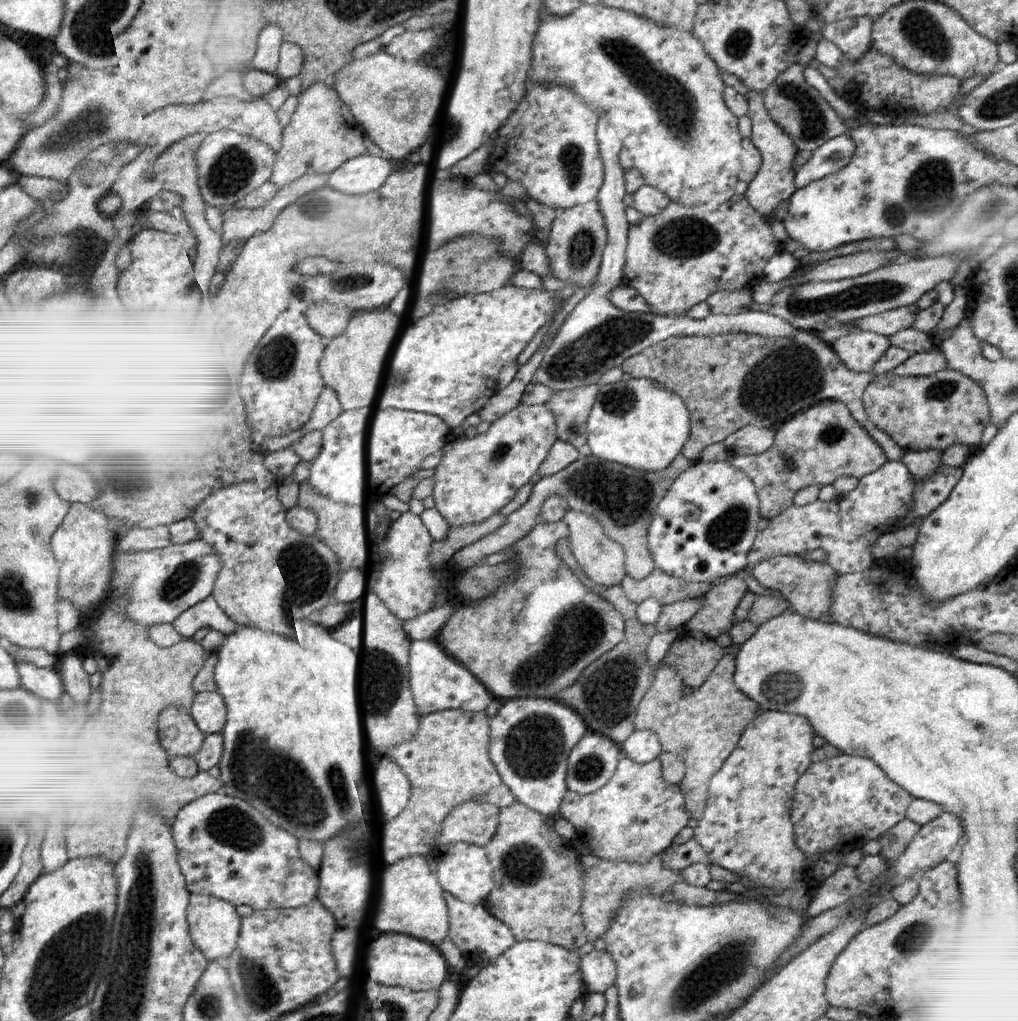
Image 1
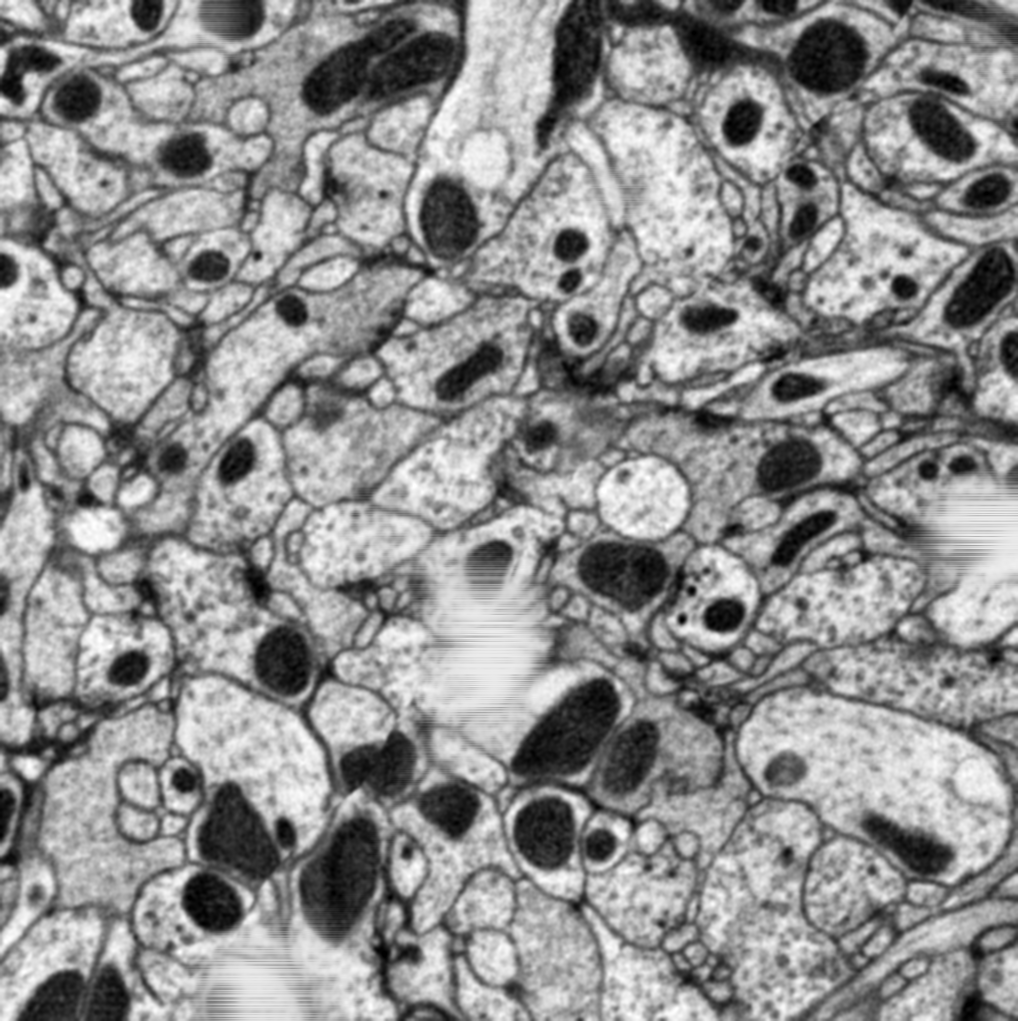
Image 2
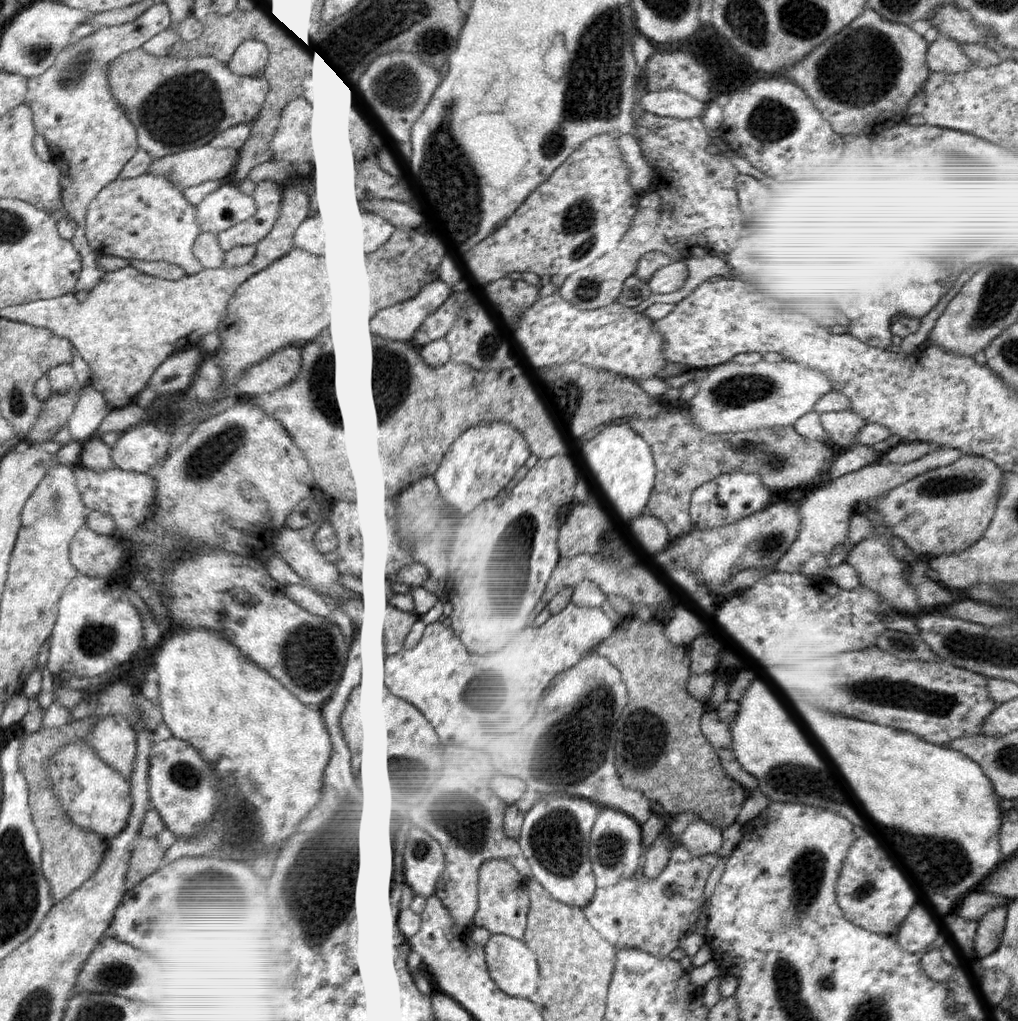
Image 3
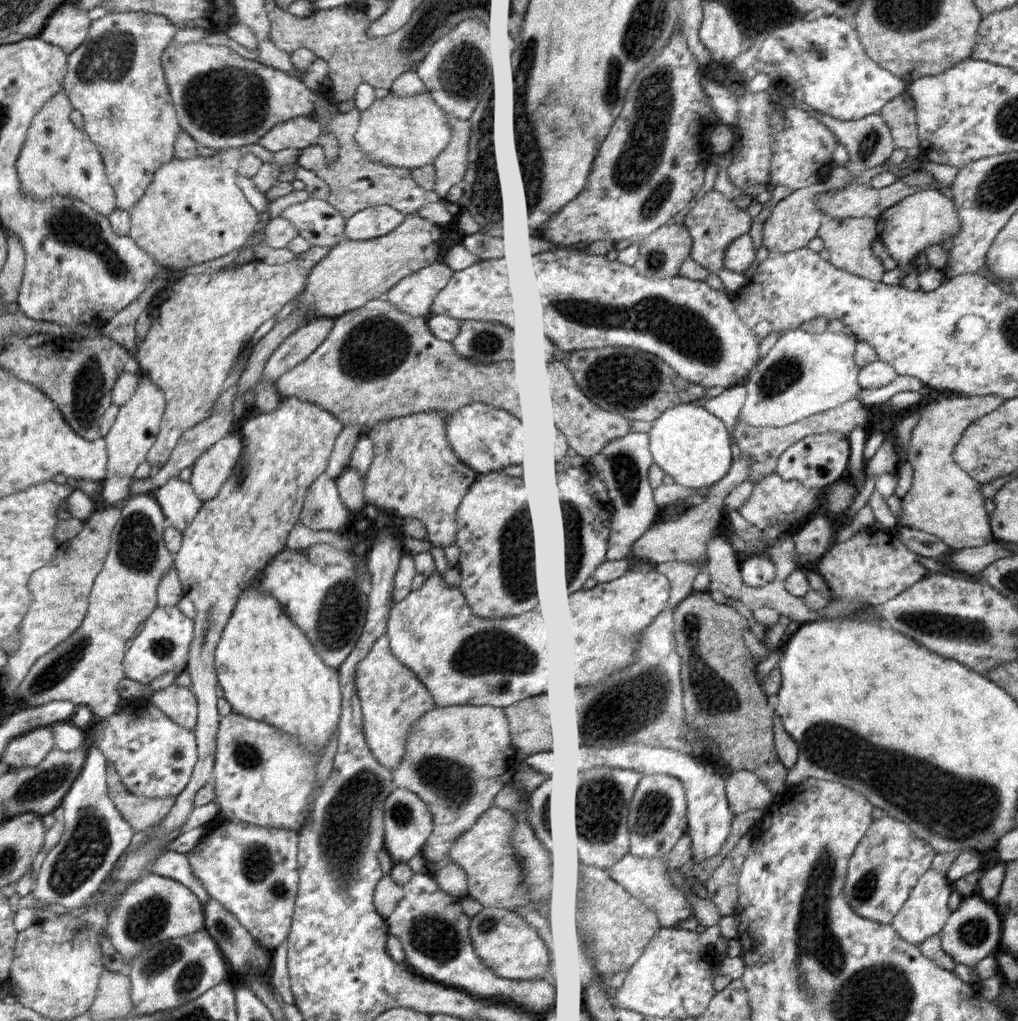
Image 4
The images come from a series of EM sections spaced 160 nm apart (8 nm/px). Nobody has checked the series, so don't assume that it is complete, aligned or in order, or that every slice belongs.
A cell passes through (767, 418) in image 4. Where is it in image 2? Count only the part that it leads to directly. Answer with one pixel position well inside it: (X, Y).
(811, 385)

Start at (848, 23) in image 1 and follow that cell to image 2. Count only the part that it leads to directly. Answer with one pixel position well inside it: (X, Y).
(861, 170)

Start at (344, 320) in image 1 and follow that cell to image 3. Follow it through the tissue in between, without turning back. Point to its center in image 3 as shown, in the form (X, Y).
(278, 372)

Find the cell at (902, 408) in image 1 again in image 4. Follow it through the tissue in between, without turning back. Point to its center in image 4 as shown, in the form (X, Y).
(994, 446)

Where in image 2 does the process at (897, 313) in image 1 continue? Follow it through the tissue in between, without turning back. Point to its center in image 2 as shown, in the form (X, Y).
(873, 402)

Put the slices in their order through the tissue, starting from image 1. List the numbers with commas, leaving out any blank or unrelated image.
1, 2, 3, 4

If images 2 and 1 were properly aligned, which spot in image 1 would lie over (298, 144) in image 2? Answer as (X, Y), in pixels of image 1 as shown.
(329, 46)

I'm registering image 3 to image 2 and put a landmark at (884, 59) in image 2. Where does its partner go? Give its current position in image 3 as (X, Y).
(895, 89)

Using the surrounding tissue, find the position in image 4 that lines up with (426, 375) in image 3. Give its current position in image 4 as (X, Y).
(422, 345)

